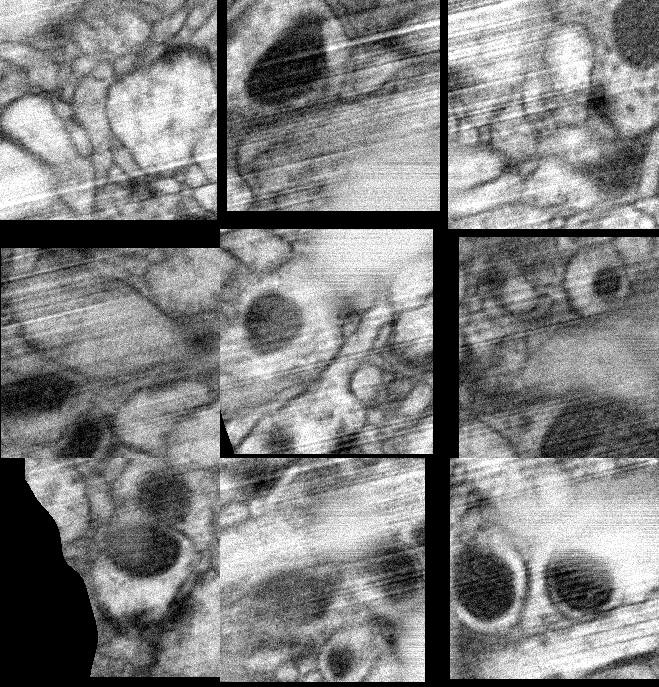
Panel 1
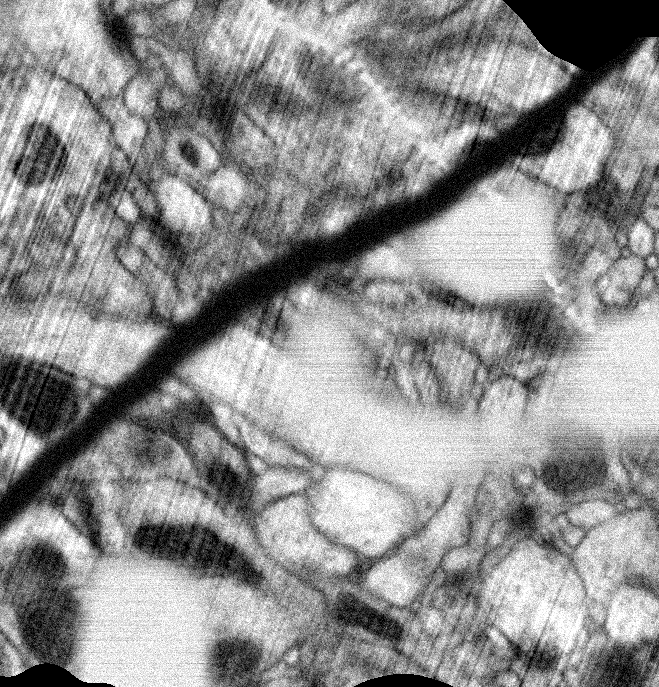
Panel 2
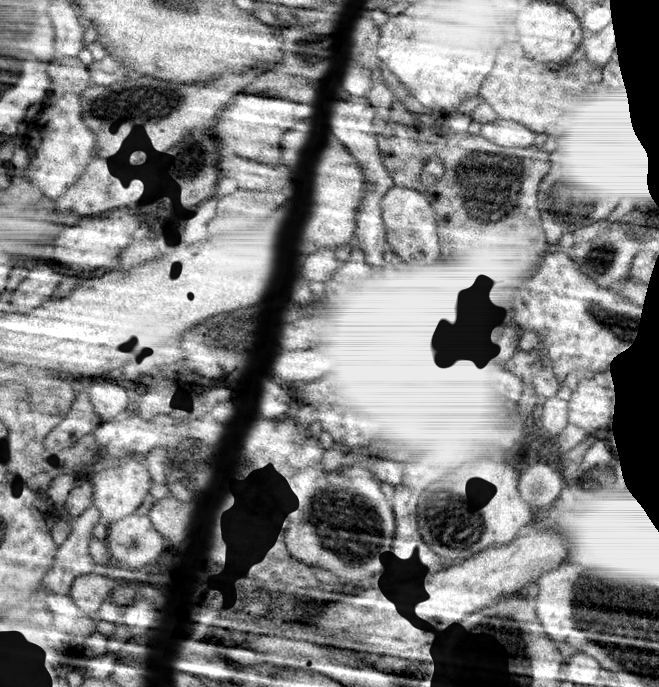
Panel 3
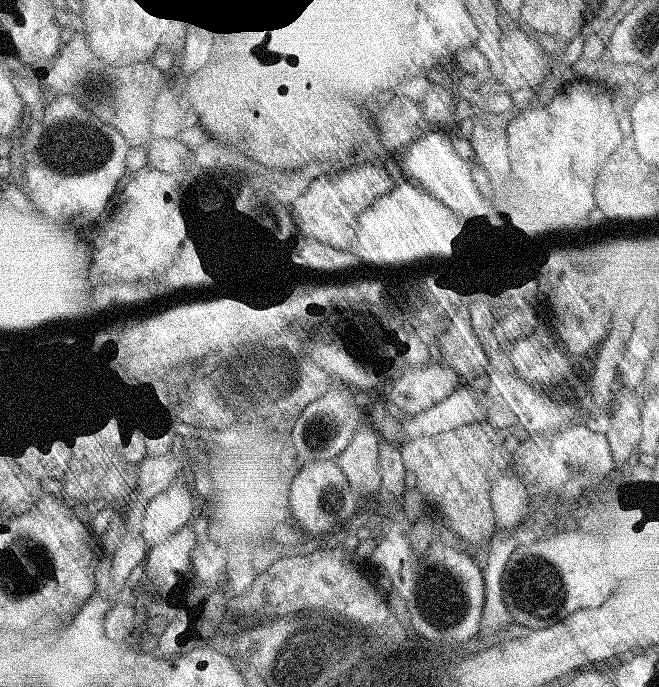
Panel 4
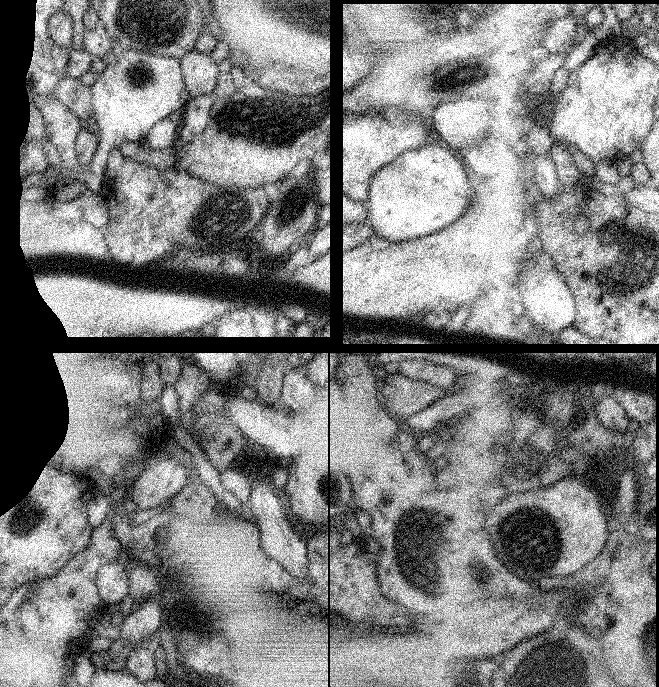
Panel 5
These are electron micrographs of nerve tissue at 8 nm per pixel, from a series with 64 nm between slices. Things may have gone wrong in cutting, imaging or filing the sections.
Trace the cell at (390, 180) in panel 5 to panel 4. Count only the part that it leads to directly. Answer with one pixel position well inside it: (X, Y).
(409, 234)

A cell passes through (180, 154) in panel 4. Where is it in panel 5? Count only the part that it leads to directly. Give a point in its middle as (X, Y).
(202, 74)

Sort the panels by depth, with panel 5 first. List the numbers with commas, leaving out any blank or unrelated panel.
5, 2, 3, 1, 4

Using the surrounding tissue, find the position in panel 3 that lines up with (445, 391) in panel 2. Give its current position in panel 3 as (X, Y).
(345, 254)

